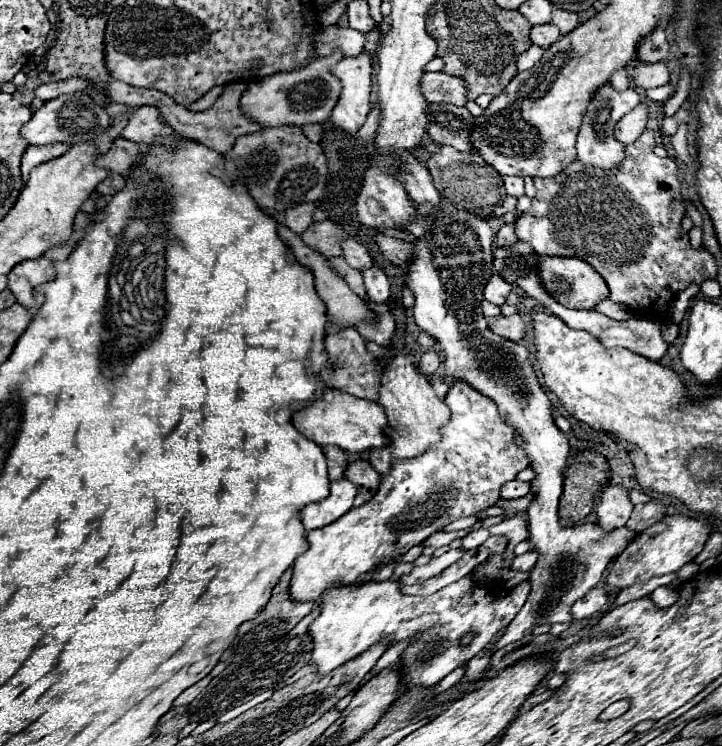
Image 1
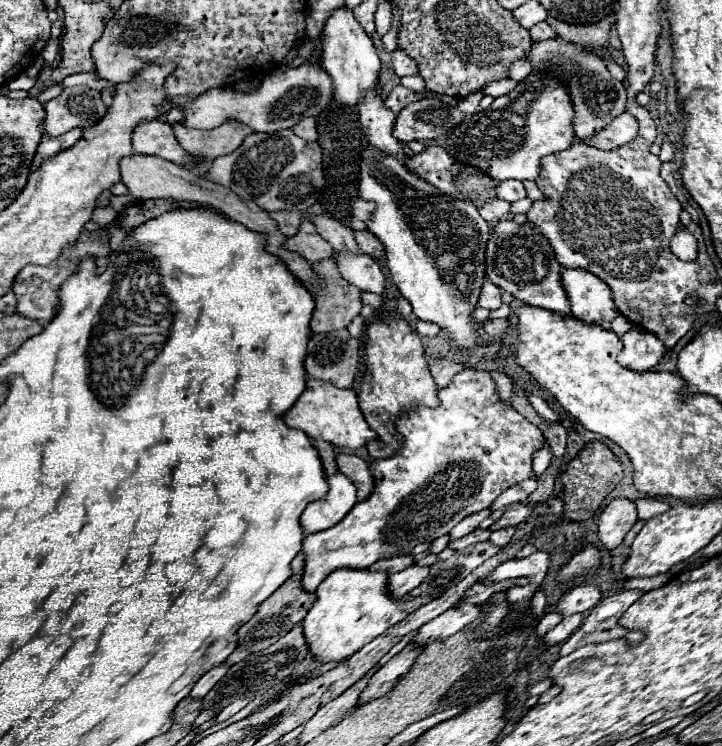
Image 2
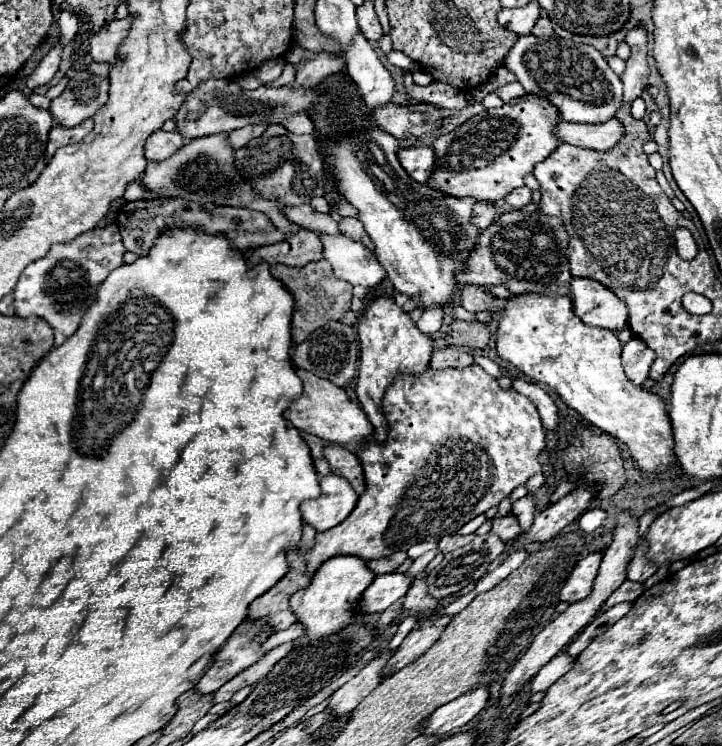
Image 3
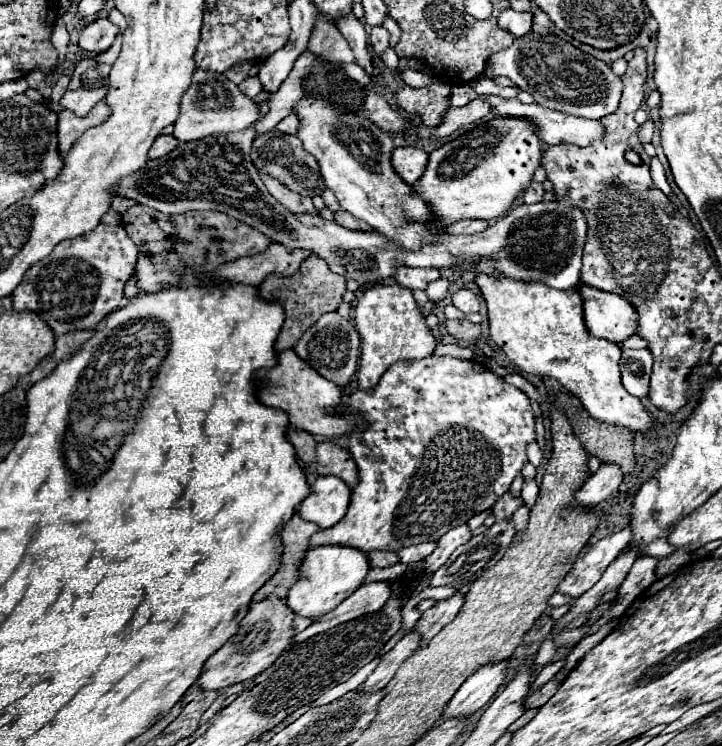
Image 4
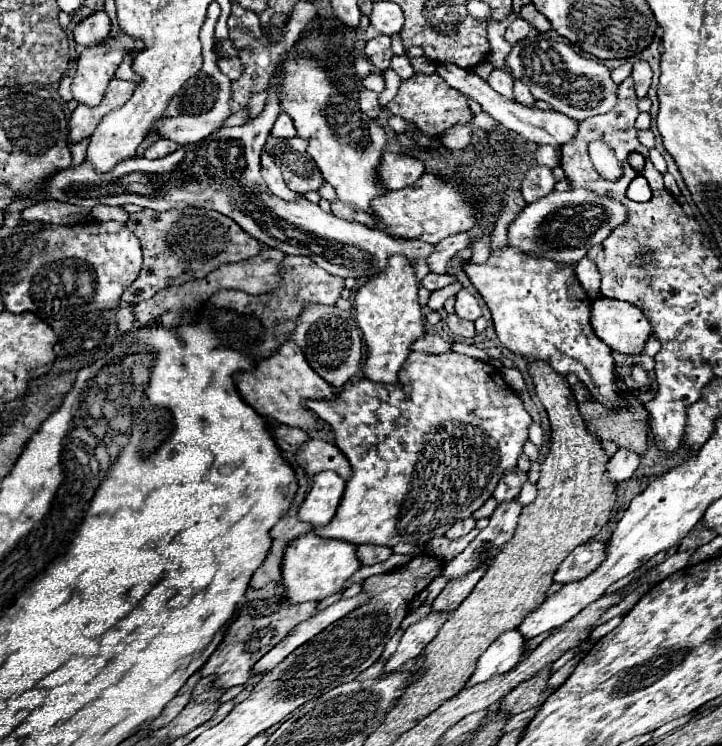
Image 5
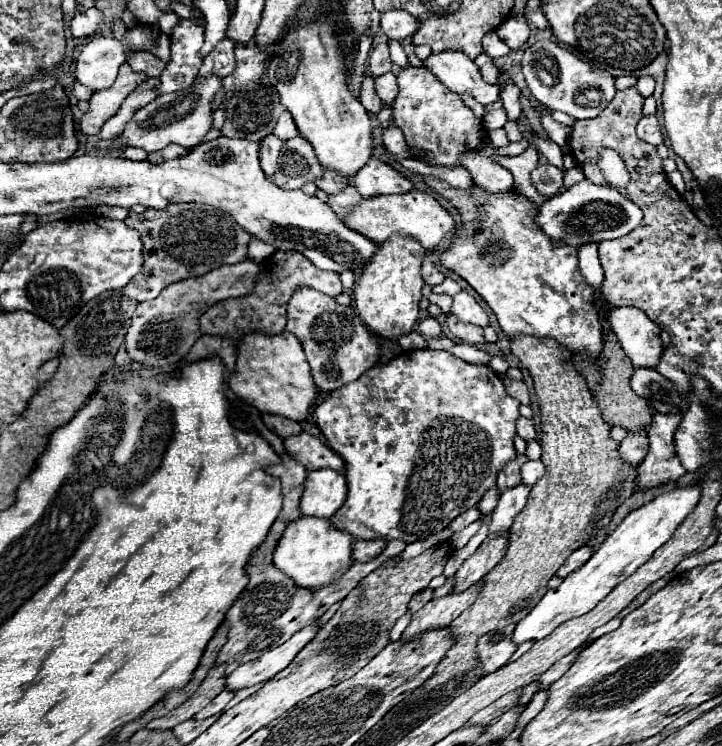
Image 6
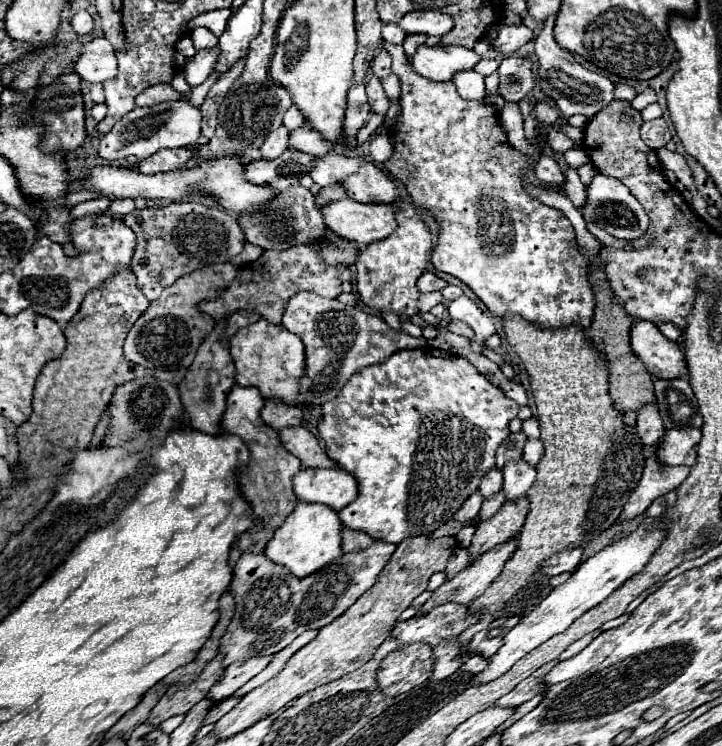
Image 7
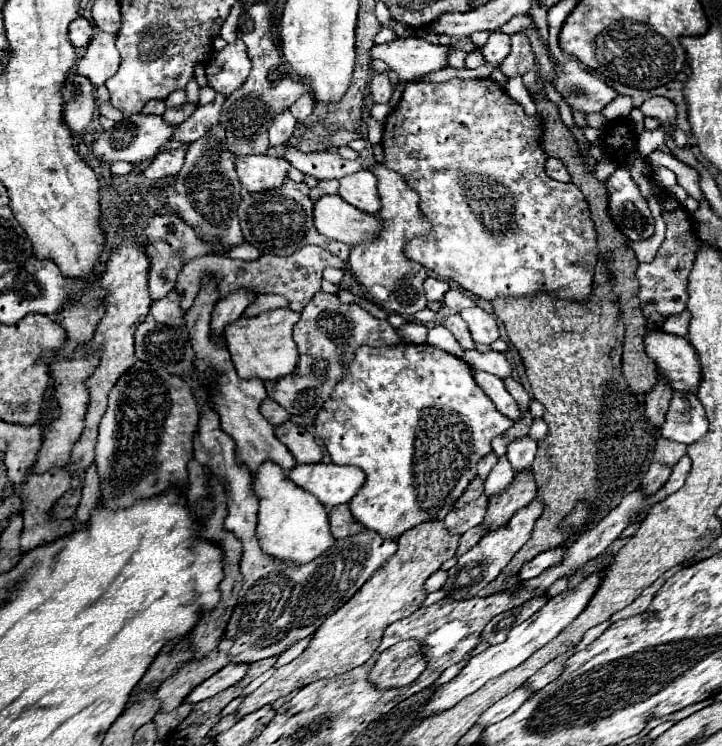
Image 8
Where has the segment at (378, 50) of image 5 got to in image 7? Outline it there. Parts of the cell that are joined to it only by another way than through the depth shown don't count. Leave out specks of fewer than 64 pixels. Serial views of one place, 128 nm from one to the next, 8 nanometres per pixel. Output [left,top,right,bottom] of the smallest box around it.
[372,50,392,78]

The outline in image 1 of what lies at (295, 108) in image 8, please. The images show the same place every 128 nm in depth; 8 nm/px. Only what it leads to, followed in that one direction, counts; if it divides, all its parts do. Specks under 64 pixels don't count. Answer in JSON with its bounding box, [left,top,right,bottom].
[302,124,324,142]

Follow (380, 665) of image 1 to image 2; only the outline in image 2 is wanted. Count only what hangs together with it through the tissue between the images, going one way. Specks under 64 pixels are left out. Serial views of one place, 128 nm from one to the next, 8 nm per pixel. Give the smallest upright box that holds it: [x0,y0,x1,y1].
[414,600,480,646]

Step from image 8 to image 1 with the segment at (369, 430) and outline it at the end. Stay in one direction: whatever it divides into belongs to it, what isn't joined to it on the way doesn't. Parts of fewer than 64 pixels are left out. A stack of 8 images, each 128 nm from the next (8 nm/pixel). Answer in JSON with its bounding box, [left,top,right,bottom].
[290,382,530,600]

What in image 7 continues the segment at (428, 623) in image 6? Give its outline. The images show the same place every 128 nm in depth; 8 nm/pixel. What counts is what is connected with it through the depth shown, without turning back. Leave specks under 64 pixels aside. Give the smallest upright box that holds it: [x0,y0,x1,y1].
[420,536,518,612]

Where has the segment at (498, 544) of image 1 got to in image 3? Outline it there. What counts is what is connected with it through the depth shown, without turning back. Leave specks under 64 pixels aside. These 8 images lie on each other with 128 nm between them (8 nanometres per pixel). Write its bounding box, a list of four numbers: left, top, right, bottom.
[492,512,520,542]

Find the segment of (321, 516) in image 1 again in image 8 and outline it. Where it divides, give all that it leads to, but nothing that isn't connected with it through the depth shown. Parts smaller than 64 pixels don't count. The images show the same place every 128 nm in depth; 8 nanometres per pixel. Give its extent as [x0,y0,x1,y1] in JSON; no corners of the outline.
[288,464,364,508]

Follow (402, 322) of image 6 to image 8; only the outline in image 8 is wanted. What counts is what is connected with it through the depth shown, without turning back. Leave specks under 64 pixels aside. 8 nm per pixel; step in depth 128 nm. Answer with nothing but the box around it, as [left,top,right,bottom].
[350,162,432,318]

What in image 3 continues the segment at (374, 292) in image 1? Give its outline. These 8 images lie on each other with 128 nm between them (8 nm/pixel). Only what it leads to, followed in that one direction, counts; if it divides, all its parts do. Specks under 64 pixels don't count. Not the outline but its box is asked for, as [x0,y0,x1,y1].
[318,234,386,288]

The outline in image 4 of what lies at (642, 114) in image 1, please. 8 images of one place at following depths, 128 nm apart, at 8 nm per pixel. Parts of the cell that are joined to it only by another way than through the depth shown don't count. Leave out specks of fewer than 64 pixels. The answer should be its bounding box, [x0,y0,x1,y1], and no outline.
[486,96,604,146]

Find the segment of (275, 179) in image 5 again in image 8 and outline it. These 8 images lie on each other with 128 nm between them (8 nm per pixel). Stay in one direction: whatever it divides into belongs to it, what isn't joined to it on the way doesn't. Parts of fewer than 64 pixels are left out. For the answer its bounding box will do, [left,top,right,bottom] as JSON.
[268,110,298,146]

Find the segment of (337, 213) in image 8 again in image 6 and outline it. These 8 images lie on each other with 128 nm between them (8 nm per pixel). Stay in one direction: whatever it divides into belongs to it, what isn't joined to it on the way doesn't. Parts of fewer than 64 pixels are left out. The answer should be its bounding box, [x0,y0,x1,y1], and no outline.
[342,190,454,250]

